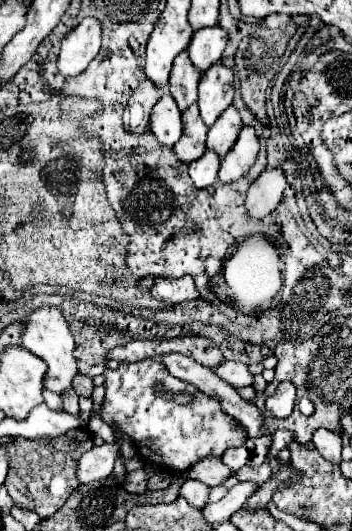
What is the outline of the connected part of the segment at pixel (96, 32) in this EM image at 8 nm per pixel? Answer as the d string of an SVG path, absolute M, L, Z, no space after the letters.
M83 18L77 28L61 40L57 68L63 76L81 74L101 48L101 22L97 18Z

